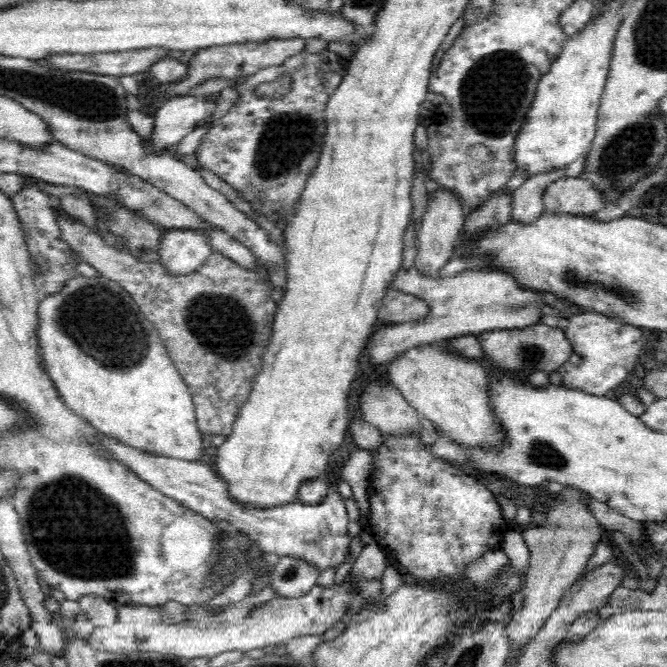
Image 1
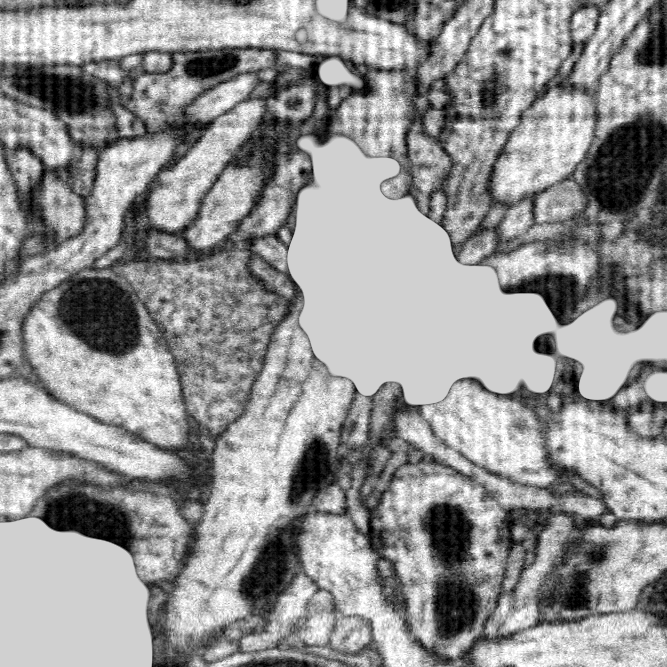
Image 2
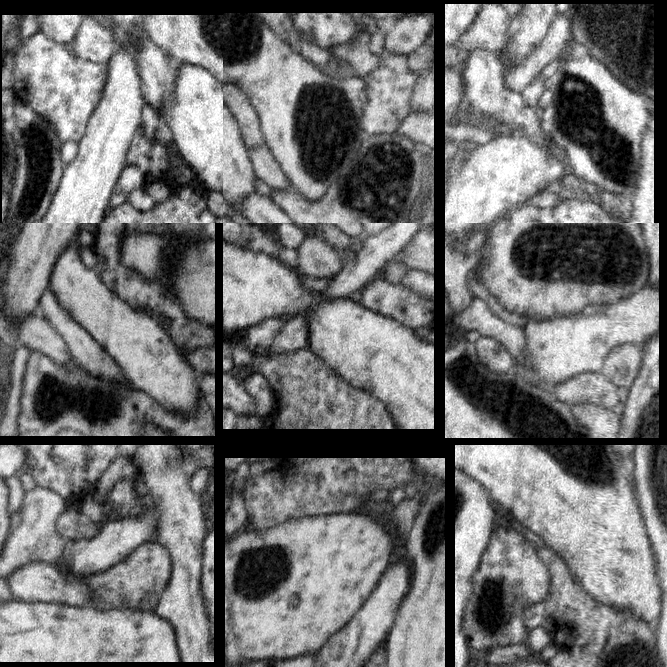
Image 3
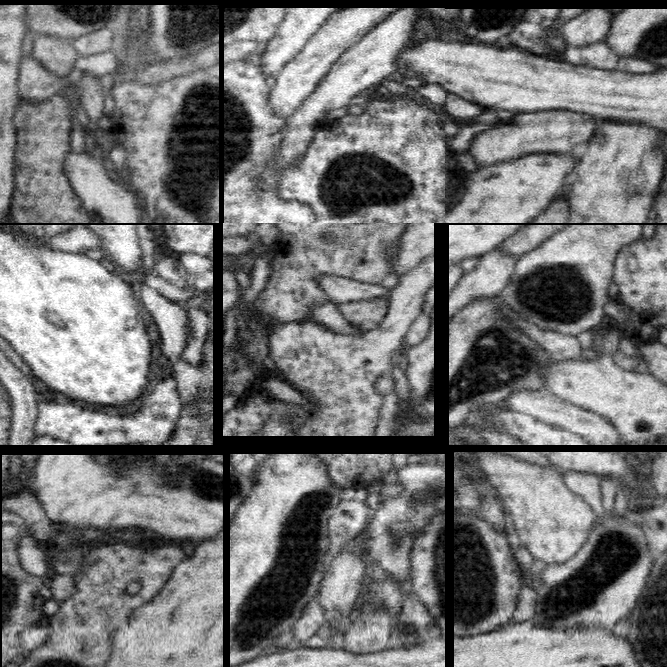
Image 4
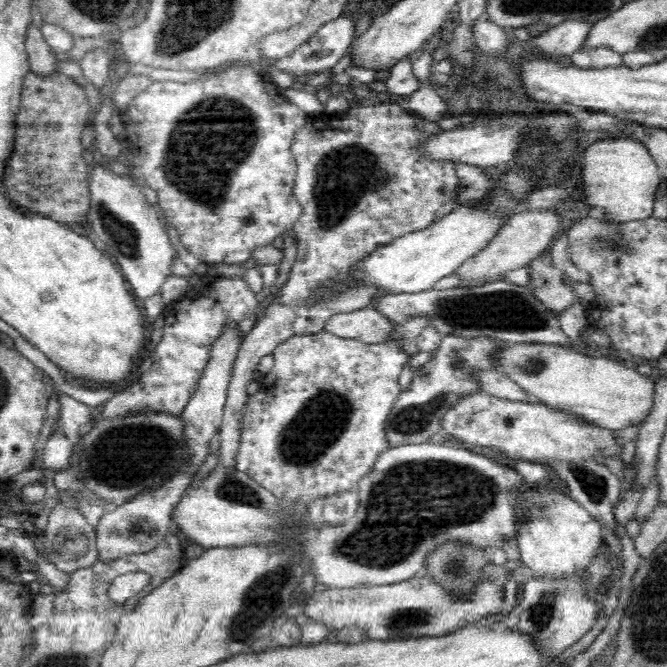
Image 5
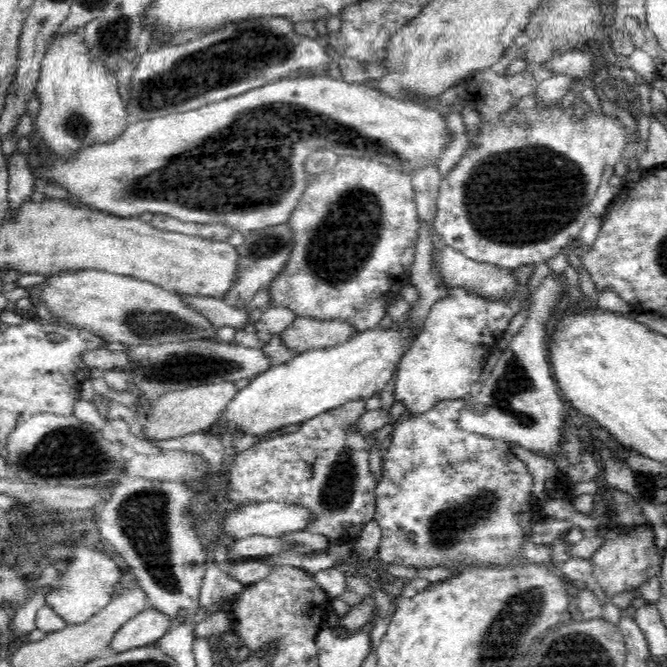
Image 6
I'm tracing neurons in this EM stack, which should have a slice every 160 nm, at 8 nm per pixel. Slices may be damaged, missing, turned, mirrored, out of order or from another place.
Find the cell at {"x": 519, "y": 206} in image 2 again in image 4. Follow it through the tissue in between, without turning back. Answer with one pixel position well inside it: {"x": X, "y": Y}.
{"x": 494, "y": 271}

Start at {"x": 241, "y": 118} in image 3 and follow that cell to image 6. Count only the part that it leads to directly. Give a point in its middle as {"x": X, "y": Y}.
{"x": 186, "y": 411}

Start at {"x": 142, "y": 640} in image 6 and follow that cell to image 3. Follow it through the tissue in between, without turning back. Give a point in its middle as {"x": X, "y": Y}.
{"x": 62, "y": 22}

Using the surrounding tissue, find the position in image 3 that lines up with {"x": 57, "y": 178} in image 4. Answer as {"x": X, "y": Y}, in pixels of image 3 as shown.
{"x": 117, "y": 565}

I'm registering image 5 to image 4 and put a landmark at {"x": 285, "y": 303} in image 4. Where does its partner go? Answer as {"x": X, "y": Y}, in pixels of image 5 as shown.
{"x": 296, "y": 312}

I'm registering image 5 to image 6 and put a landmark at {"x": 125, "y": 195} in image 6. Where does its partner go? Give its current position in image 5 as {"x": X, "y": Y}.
{"x": 533, "y": 484}

